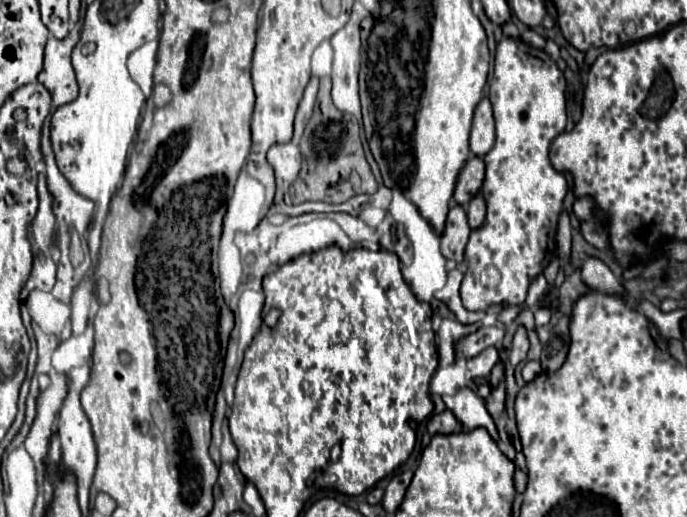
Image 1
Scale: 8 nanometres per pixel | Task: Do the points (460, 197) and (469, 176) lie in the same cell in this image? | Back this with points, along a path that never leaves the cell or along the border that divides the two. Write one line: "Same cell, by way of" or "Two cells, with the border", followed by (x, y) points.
Same cell, by way of (462, 186)

